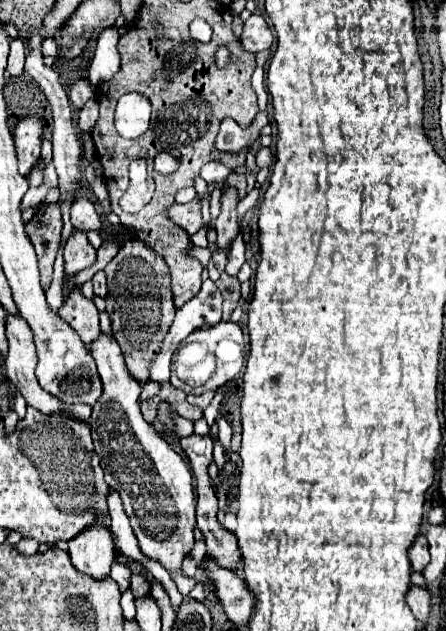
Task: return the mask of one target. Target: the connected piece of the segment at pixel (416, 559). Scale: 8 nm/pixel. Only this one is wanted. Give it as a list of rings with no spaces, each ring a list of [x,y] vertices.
[[[419,535],[413,543],[413,547],[409,549],[409,559],[411,559],[411,567],[413,571],[423,571],[427,567],[429,561],[429,547],[427,547],[427,539],[425,535]]]

